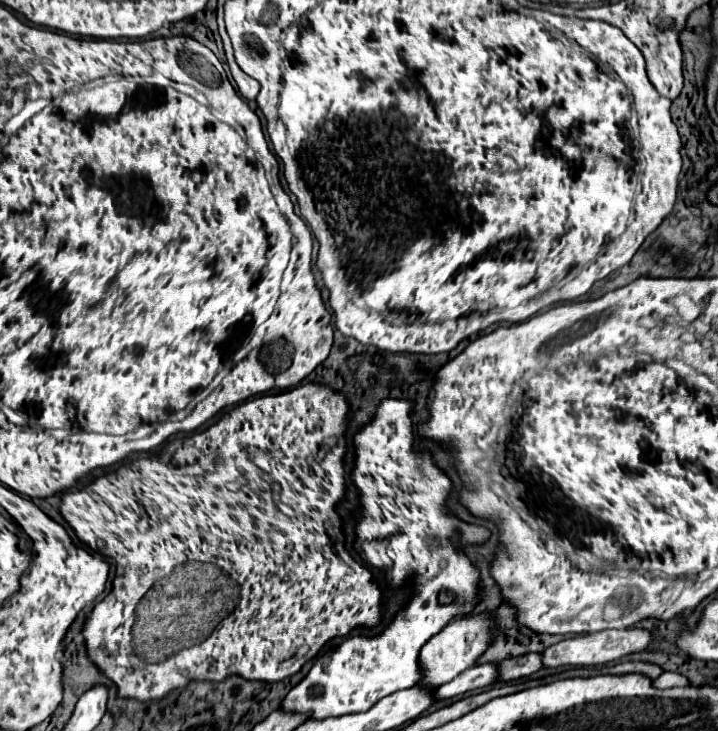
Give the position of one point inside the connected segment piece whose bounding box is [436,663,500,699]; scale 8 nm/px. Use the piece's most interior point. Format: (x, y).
(479, 676)

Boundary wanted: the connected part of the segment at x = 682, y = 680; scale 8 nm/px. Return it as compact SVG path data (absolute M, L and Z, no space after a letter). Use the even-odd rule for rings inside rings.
M666 671L666 673L662 673L662 675L654 681L654 685L656 685L658 689L666 689L666 687L672 687L672 685L688 685L688 679L686 679L684 675Z

